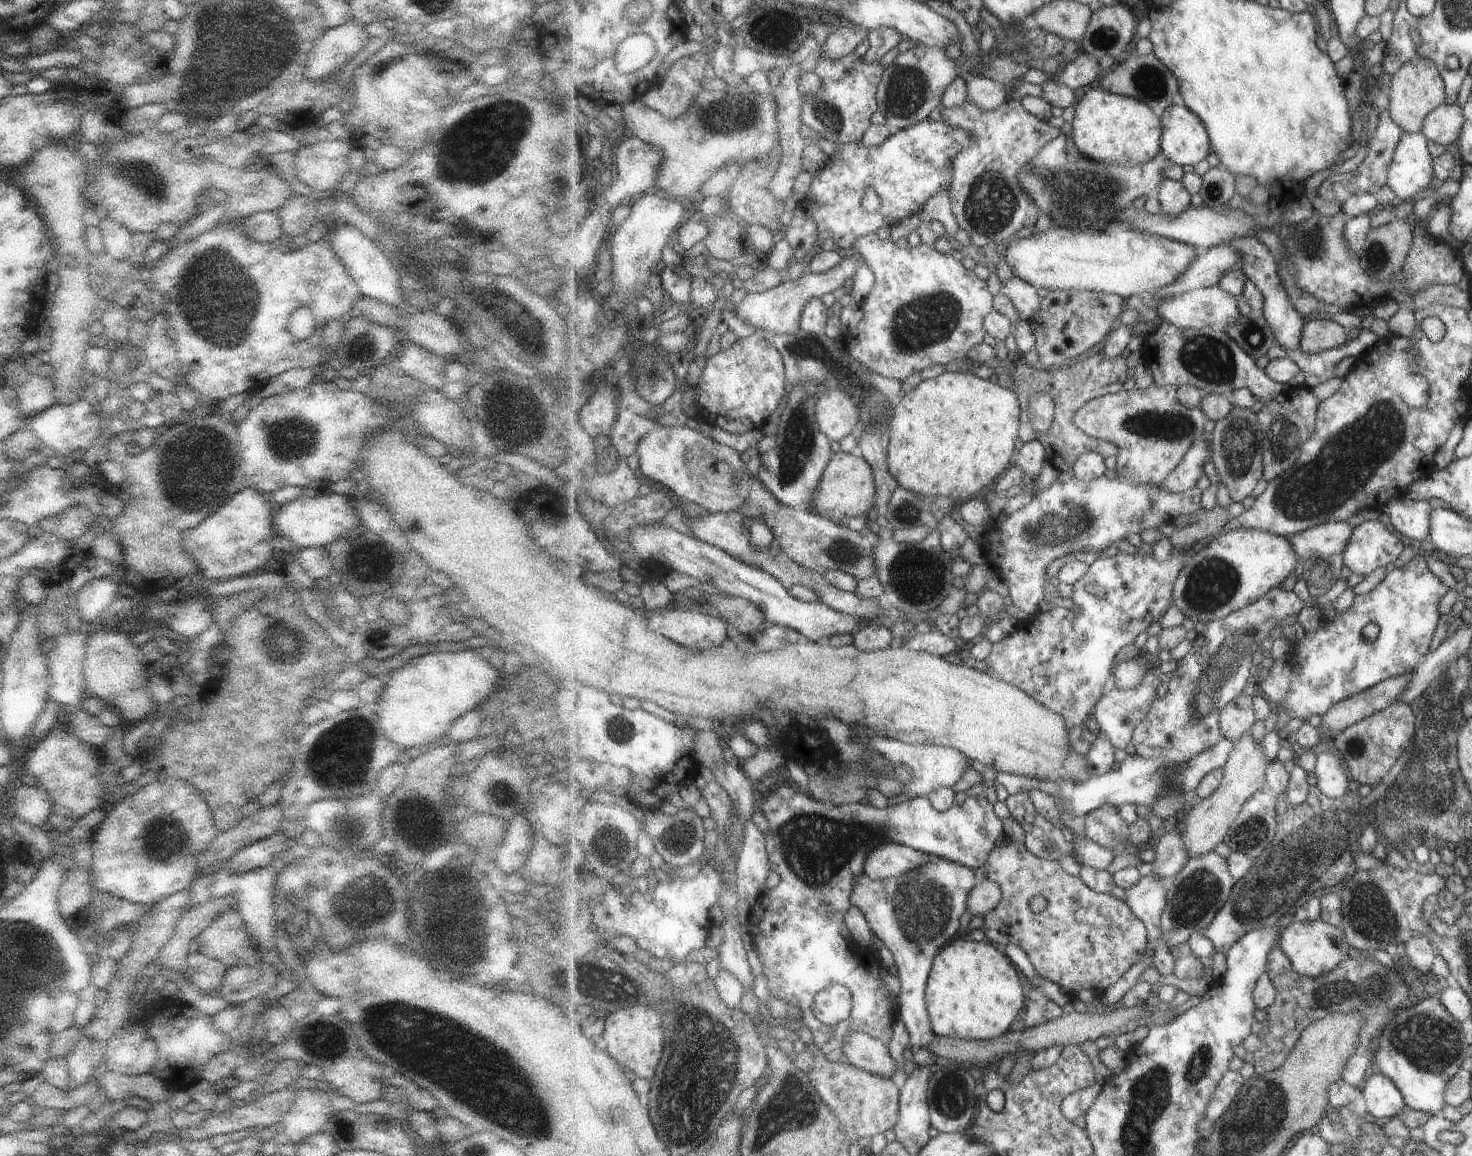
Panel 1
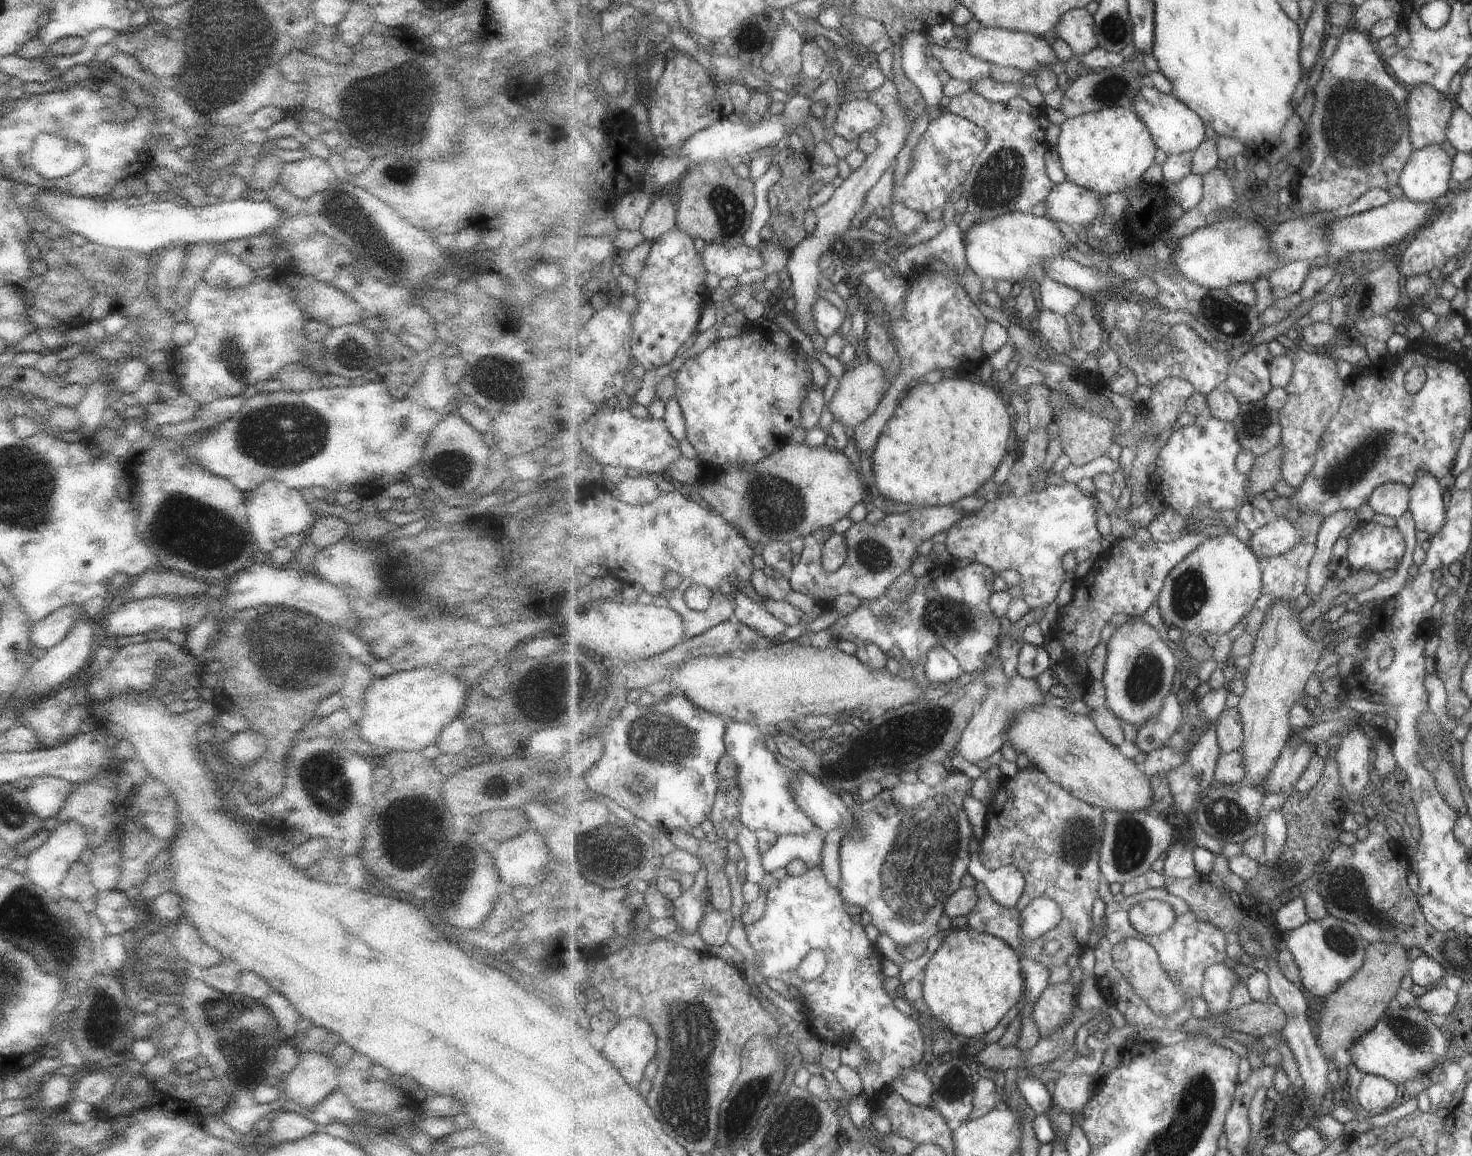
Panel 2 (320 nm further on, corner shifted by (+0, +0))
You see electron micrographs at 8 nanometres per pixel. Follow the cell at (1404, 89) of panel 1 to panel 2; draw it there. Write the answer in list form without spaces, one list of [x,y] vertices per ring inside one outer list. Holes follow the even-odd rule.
[[[1430,84],[1419,85],[1411,90],[1408,113],[1414,152],[1429,145],[1443,144],[1448,139],[1455,106],[1452,96],[1439,92]]]

